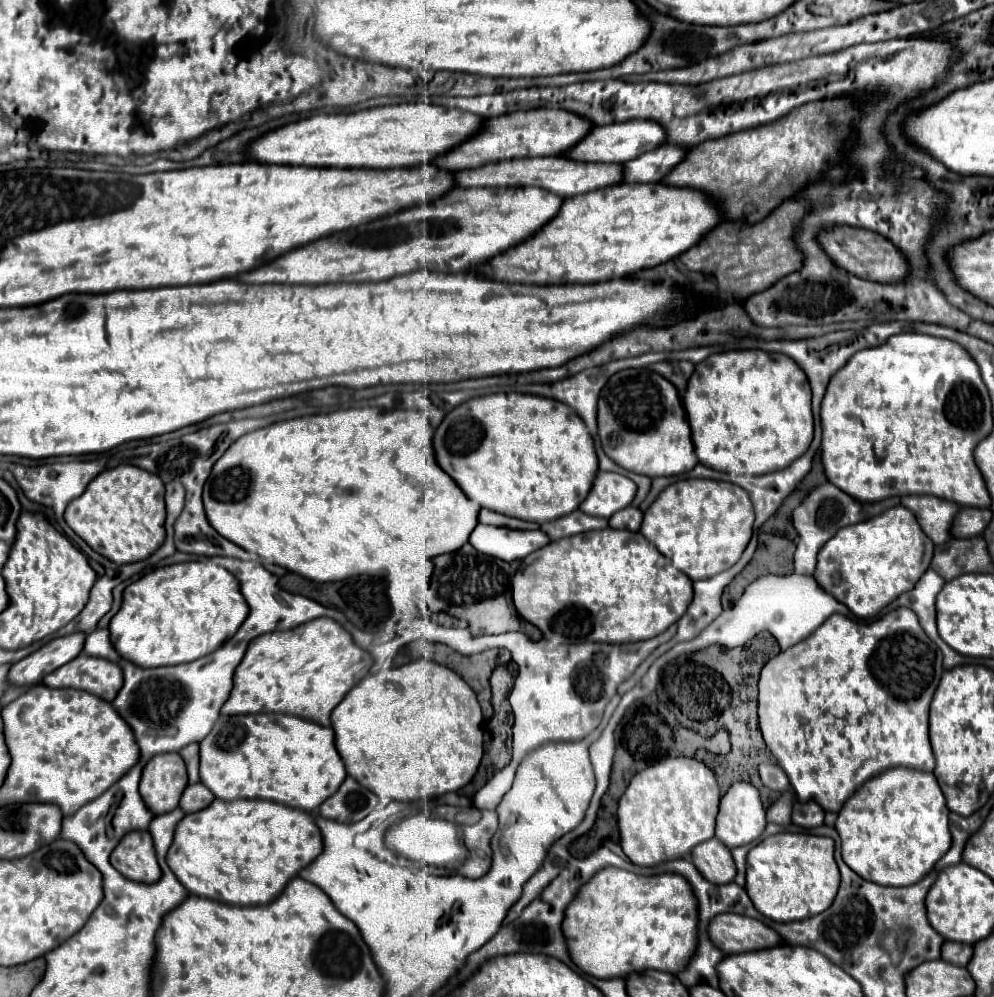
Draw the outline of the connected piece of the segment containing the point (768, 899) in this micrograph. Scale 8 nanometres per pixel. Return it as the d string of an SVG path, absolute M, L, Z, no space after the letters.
M783 832L761 840L747 856L745 888L755 908L775 922L805 920L827 910L833 904L841 880L833 852L835 842L827 836Z

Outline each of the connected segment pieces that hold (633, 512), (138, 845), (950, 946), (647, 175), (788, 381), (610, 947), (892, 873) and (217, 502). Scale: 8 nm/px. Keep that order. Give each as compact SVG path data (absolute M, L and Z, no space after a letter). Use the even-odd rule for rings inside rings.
M627 506L609 518L611 528L625 528L625 530L633 530L633 532L641 528L641 522L643 522L643 512L635 506Z
M129 832L111 852L111 864L129 880L153 884L161 878L149 832Z
M945 942L941 950L941 958L957 966L967 966L969 960L973 958L973 946L961 942Z
M663 144L653 152L647 152L633 162L625 164L625 182L659 182L681 162L687 154L685 146Z
M759 348L719 352L695 366L685 392L685 410L699 462L721 472L767 474L783 470L809 448L813 440L811 386L793 358Z
M605 868L585 884L565 912L565 938L573 962L595 978L627 978L641 970L679 974L699 944L697 898L681 874L639 876Z
M889 768L865 782L841 808L835 828L841 836L843 860L861 878L869 878L881 886L911 886L933 870L939 858L951 848L949 808L945 796L931 772L913 768Z
M349 408L349 410L337 410L331 414L315 414L315 416L301 416L293 420L275 422L267 428L249 432L241 436L229 450L215 462L213 472L209 480L205 482L203 490L203 504L205 514L209 518L209 524L227 540L241 546L247 552L257 554L265 562L279 564L303 578L309 578L313 582L337 582L351 576L361 574L397 574L397 578L409 578L411 586L427 586L427 580L431 576L431 560L445 552L459 550L479 524L479 510L481 506L469 500L463 490L453 482L449 474L445 474L439 464L435 462L435 450L433 450L433 428L429 424L429 418L421 410L393 410L393 412L381 412L377 408Z

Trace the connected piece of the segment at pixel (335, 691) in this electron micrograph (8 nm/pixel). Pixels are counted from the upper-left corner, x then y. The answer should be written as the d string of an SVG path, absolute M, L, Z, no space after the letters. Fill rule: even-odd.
M317 618L285 632L269 632L251 640L245 658L235 670L233 690L221 714L281 712L329 726L331 710L367 676L371 664L371 654L361 650L349 632L329 618Z

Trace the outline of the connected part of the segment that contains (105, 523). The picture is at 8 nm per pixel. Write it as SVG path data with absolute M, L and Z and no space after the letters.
M121 464L93 478L87 490L69 502L67 524L99 554L115 564L131 564L151 556L165 540L165 484L157 474Z

